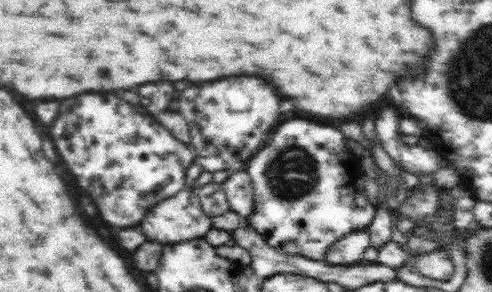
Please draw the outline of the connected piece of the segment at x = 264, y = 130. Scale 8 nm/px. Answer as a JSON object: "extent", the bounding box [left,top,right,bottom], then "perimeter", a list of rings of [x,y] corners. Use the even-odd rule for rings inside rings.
{"extent":[179,76,281,172],"perimeter":[[[259,76],[253,78],[227,78],[227,80],[219,80],[219,82],[207,82],[203,86],[191,86],[185,88],[183,92],[179,92],[179,110],[185,117],[189,130],[191,130],[191,138],[193,150],[197,155],[196,162],[202,166],[202,170],[209,172],[217,172],[217,170],[226,170],[235,166],[237,162],[247,162],[251,159],[257,150],[261,150],[265,144],[265,138],[269,138],[269,130],[273,130],[273,126],[277,126],[281,112],[281,98],[279,94],[273,94],[273,86],[269,86],[269,82],[265,82]]]}

